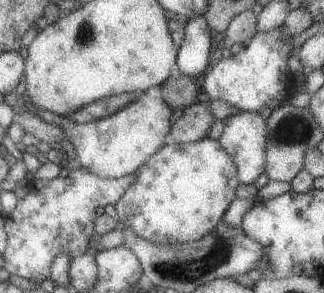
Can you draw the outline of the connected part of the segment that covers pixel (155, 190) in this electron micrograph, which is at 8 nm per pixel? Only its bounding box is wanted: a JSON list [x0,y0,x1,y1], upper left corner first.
[115,139,240,244]

